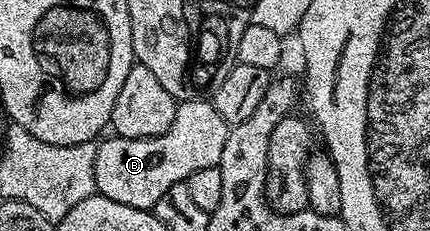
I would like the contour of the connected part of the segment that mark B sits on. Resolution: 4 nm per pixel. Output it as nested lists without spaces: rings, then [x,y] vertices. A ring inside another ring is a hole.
[[[185,99],[175,108],[173,125],[165,129],[157,137],[141,137],[140,139],[121,139],[118,137],[104,138],[97,149],[97,161],[93,165],[95,190],[98,194],[109,197],[109,201],[117,201],[121,205],[136,207],[142,211],[150,211],[155,202],[168,189],[178,183],[185,183],[193,173],[200,169],[209,169],[219,166],[221,153],[225,150],[225,141],[229,125],[217,113],[217,109],[207,99]]]

